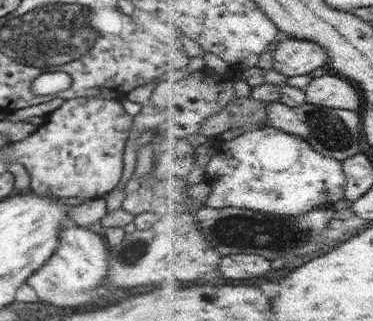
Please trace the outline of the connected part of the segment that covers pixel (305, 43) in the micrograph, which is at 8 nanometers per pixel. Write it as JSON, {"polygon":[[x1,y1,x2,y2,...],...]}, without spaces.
{"polygon":[[284,36,272,51,274,69,288,77,308,75,320,67,330,65,330,52,318,42]]}

